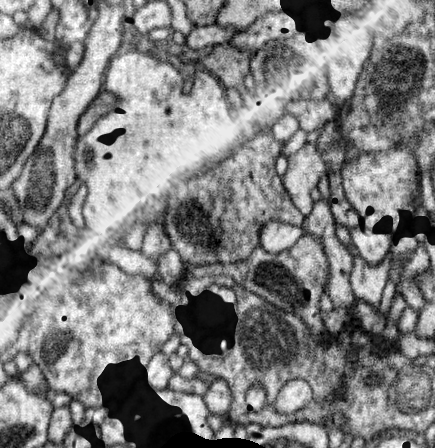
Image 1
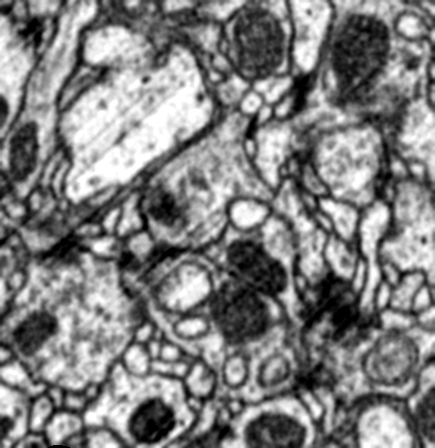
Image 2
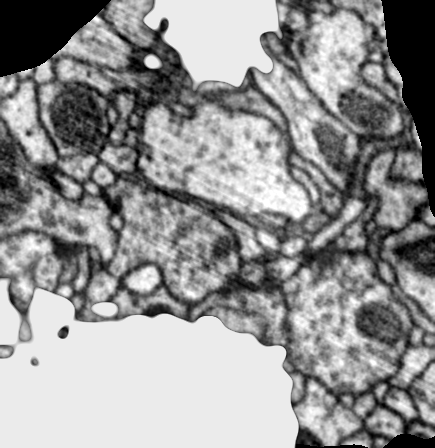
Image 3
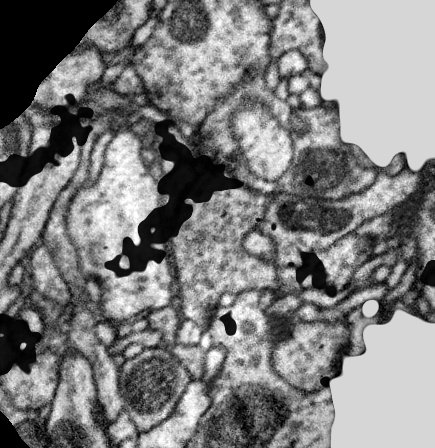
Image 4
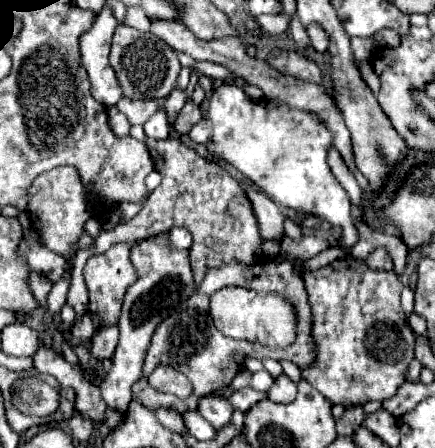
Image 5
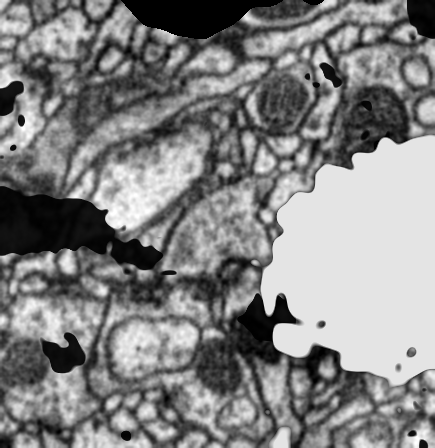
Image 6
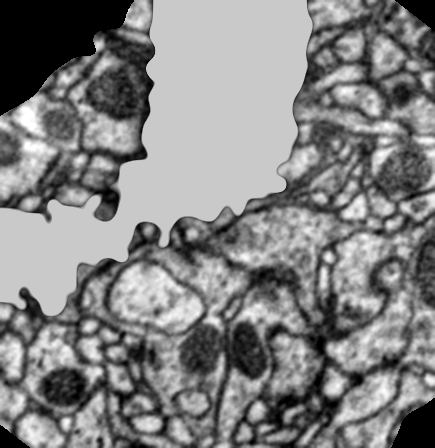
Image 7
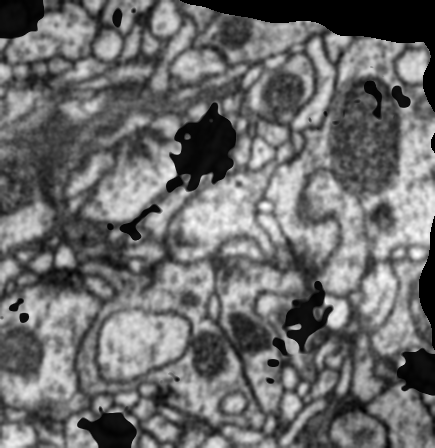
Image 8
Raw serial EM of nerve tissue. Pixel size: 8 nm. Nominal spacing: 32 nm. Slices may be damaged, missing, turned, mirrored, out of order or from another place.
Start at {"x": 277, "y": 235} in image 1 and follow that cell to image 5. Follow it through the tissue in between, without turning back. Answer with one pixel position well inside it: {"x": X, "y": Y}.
{"x": 179, "y": 239}

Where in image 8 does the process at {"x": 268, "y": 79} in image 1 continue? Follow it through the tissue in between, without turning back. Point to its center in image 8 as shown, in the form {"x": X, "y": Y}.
{"x": 278, "y": 95}

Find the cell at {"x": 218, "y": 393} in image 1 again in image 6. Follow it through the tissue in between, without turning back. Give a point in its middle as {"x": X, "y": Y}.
{"x": 191, "y": 443}

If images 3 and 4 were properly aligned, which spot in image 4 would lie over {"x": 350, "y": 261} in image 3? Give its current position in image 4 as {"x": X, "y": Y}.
{"x": 150, "y": 74}

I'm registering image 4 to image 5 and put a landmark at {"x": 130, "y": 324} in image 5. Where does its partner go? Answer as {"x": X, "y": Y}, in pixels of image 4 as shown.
{"x": 349, "y": 219}

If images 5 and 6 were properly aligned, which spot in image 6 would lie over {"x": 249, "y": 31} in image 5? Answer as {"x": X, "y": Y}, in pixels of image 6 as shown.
{"x": 178, "y": 62}

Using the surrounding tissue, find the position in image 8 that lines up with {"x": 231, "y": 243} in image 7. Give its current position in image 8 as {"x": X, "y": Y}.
{"x": 176, "y": 252}

